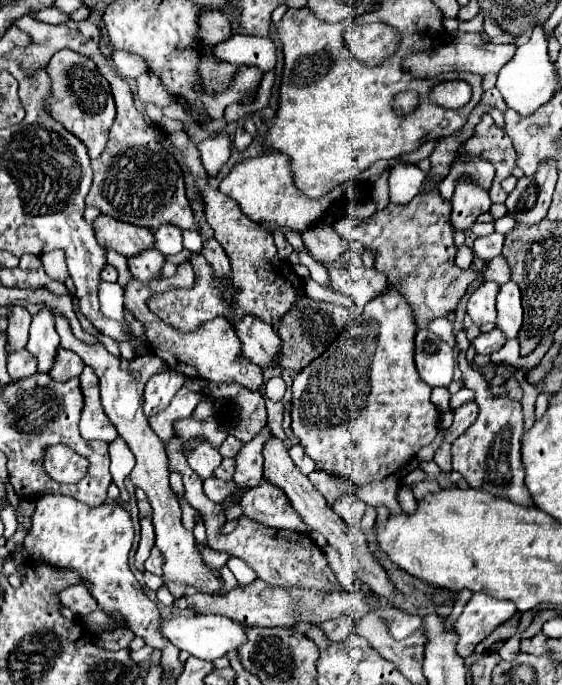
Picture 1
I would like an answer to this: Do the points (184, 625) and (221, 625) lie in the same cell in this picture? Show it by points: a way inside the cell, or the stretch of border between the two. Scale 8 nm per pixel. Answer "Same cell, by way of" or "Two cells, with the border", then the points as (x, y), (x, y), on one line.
Same cell, by way of (202, 623)

